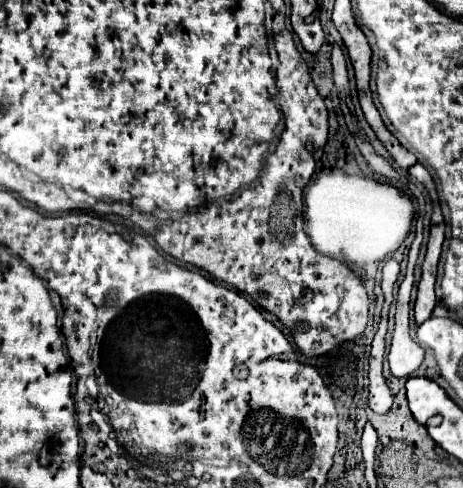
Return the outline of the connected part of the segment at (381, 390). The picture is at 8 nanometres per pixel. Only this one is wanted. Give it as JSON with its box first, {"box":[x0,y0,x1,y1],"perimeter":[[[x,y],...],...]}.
{"box":[370,329,392,413],"perimeter":[[[386,329],[376,331],[370,353],[370,409],[374,413],[388,413],[392,407],[392,393],[382,375],[382,359],[384,359],[384,335]]]}

